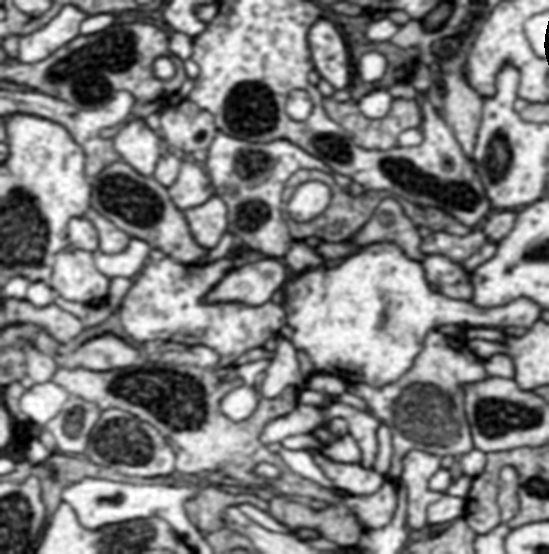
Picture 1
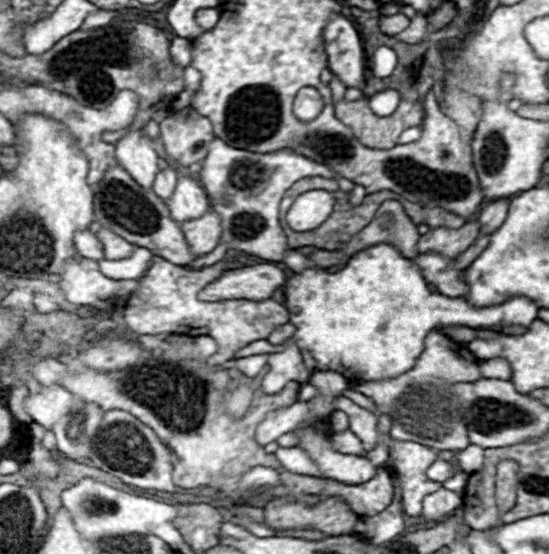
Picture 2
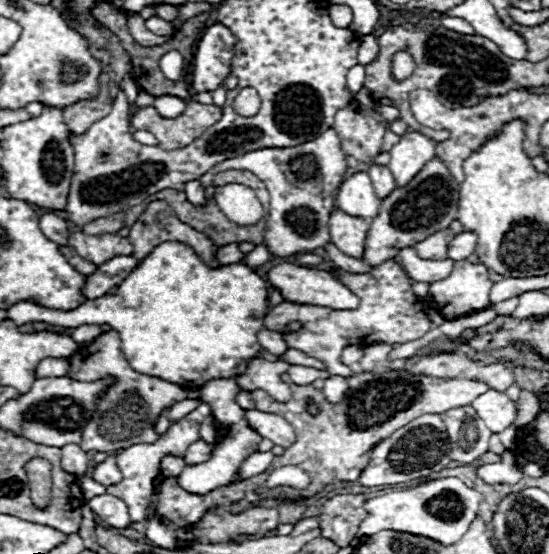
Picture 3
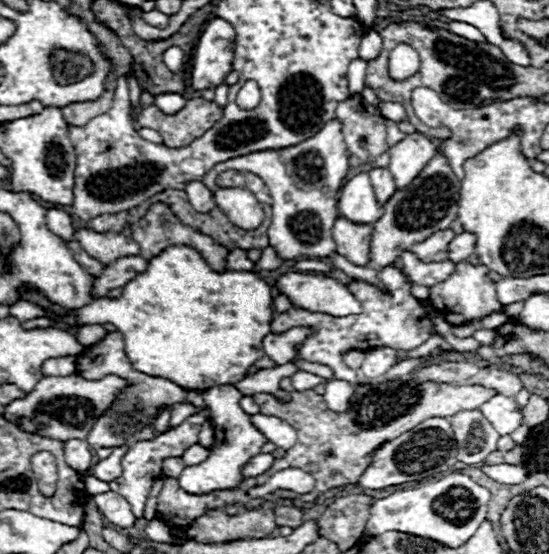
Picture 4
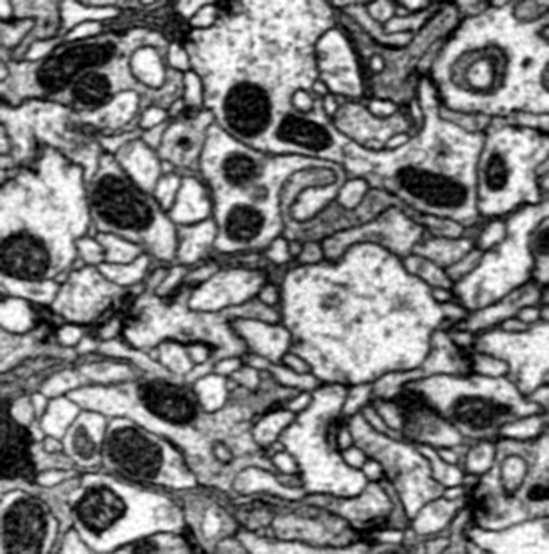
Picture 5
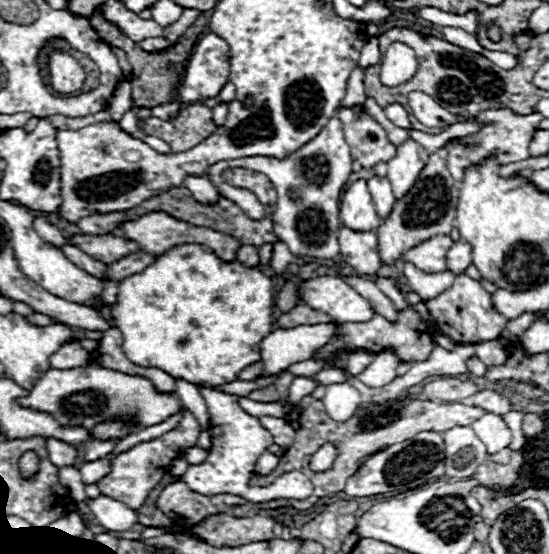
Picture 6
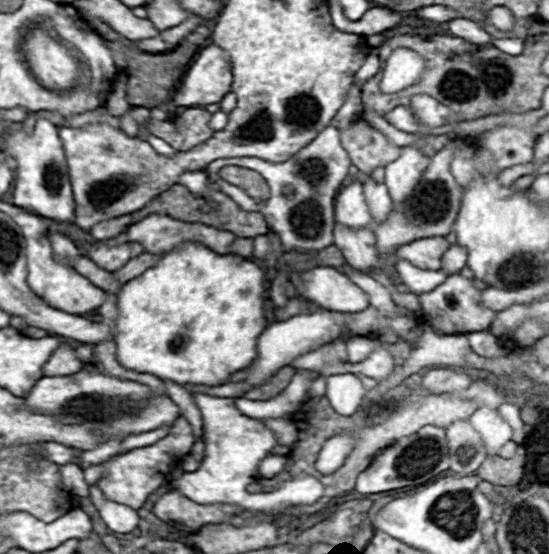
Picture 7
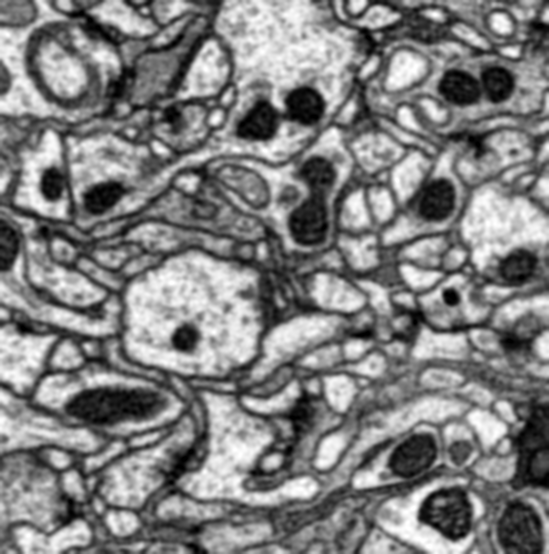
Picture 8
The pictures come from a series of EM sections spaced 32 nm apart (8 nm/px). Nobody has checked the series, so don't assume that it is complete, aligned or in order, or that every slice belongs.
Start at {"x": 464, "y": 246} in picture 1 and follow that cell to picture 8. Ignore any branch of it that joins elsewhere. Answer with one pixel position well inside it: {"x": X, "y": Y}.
{"x": 111, "y": 259}

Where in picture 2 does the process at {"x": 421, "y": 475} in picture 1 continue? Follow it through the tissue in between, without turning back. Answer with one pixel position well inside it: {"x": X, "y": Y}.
{"x": 412, "y": 459}

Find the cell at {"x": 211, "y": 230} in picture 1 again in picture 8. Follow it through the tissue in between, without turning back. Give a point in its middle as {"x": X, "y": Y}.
{"x": 362, "y": 254}

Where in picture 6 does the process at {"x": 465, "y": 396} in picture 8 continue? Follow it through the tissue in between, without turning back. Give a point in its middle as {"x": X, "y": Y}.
{"x": 497, "y": 403}

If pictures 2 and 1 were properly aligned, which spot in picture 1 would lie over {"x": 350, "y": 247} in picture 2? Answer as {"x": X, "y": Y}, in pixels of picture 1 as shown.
{"x": 349, "y": 241}

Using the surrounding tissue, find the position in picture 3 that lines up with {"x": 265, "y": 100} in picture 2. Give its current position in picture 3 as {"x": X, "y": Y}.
{"x": 286, "y": 97}

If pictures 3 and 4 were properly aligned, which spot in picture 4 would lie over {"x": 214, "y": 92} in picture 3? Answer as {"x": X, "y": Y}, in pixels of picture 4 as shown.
{"x": 216, "y": 86}

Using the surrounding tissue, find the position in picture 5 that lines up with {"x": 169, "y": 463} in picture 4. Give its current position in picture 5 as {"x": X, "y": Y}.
{"x": 379, "y": 464}

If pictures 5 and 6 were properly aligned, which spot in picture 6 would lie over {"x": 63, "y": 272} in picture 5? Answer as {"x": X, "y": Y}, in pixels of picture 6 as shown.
{"x": 489, "y": 280}

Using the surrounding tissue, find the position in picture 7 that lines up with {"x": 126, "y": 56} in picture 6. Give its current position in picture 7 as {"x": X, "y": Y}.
{"x": 119, "y": 51}

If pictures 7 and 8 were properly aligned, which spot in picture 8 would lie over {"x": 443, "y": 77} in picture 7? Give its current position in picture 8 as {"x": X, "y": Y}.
{"x": 444, "y": 78}

